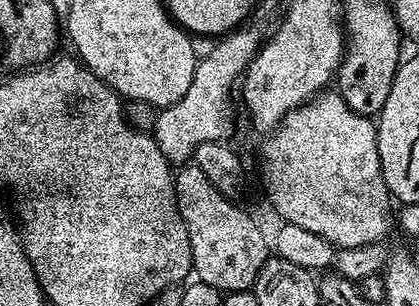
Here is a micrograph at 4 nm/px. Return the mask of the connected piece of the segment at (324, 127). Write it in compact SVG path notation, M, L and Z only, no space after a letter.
M328 89L319 92L308 101L303 103L297 109L293 109L283 119L283 122L266 136L267 139L259 147L259 155L263 158L263 187L267 190L267 199L275 206L275 211L280 215L283 223L292 223L301 225L301 229L309 229L309 233L317 233L317 237L324 239L326 243L332 243L335 248L340 247L360 247L366 243L378 243L386 240L387 230L393 227L393 211L391 215L391 206L393 200L387 193L385 177L381 173L380 157L377 153L377 133L376 124L366 115L353 113L349 105L339 96L338 90Z

